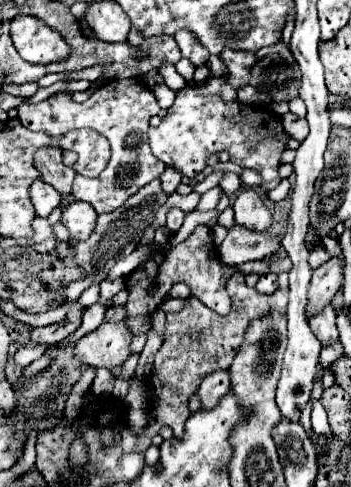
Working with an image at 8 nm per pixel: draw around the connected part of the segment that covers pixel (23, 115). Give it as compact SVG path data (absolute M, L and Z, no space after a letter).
M142 78L110 80L104 86L96 88L92 96L82 104L72 102L70 94L58 92L40 104L18 106L18 118L22 126L30 130L40 130L40 132L46 132L48 136L64 136L70 130L92 128L108 138L112 148L112 158L108 166L104 168L104 172L96 178L84 178L76 174L72 192L70 192L74 200L84 200L92 204L92 208L98 214L114 212L128 200L128 196L136 194L136 190L148 184L150 180L160 178L160 174L164 172L166 166L156 156L152 156L148 146L148 134L146 134L148 120L158 112L160 112L160 106L154 98L154 92L146 86Z

